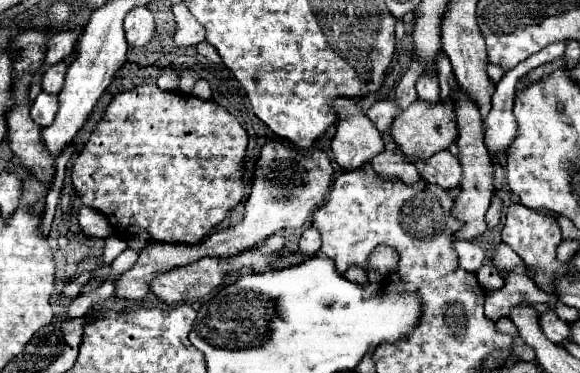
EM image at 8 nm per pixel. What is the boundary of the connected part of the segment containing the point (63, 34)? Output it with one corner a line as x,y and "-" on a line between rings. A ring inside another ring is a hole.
76,26
72,30
60,30
60,32
52,34
44,64
50,66
50,64
56,64
56,62
64,60
66,56
70,56
74,52
74,48
76,48
76,42
78,42
80,34
82,34
80,26

